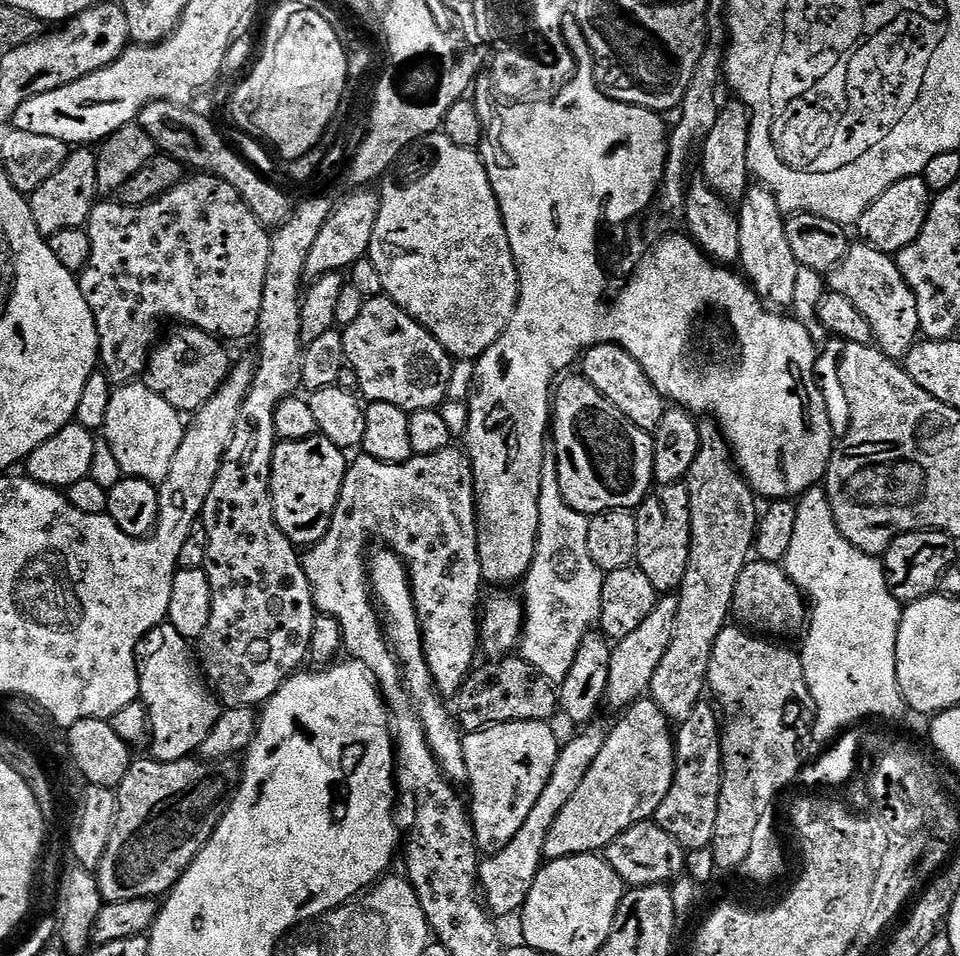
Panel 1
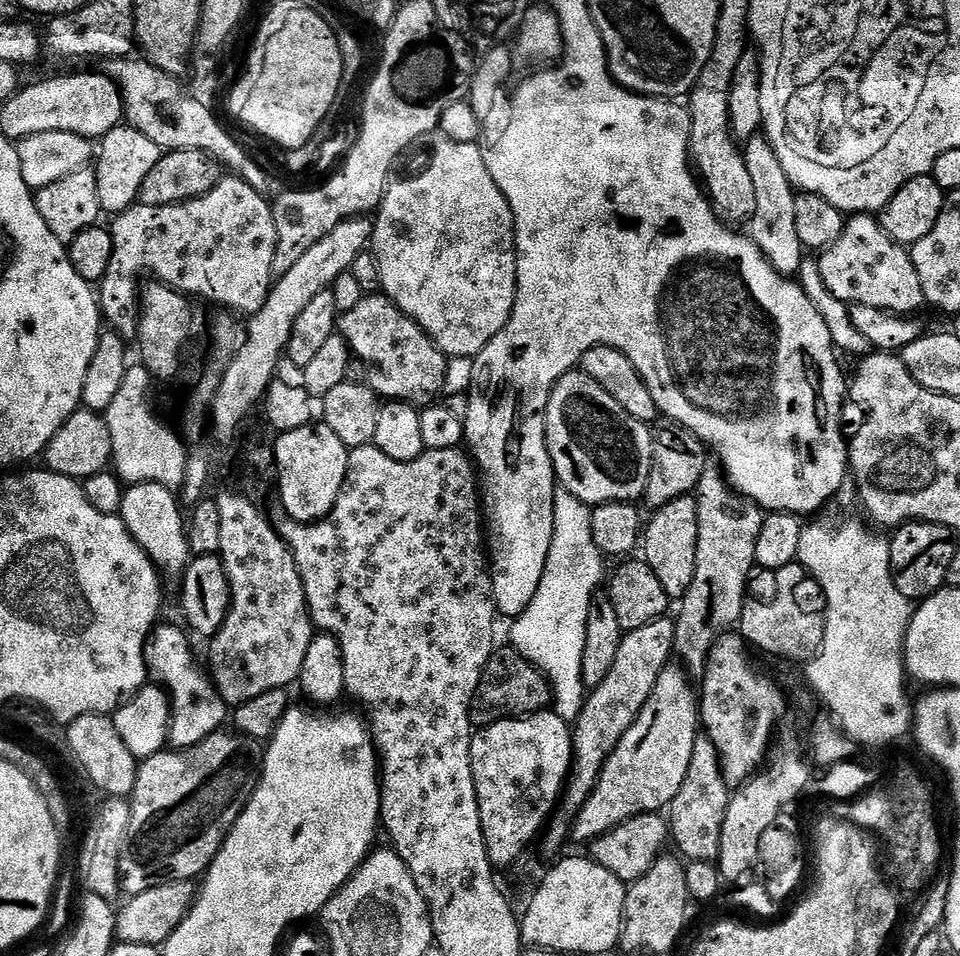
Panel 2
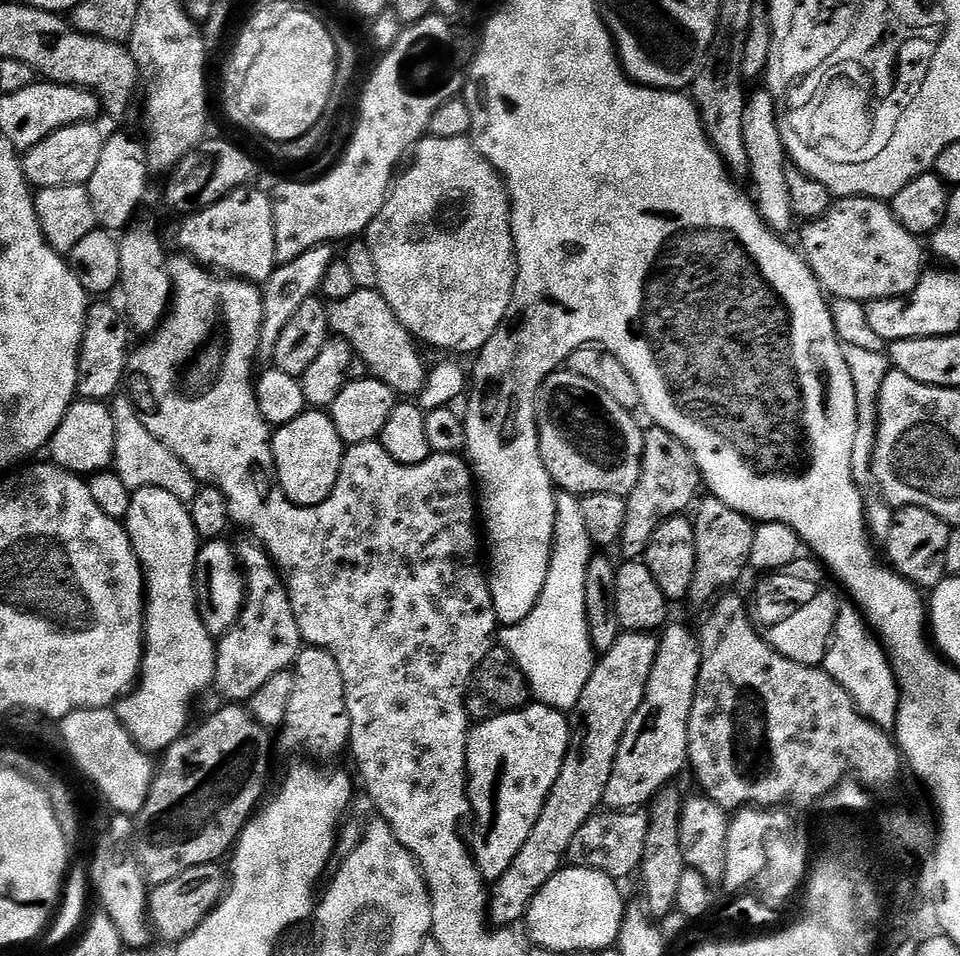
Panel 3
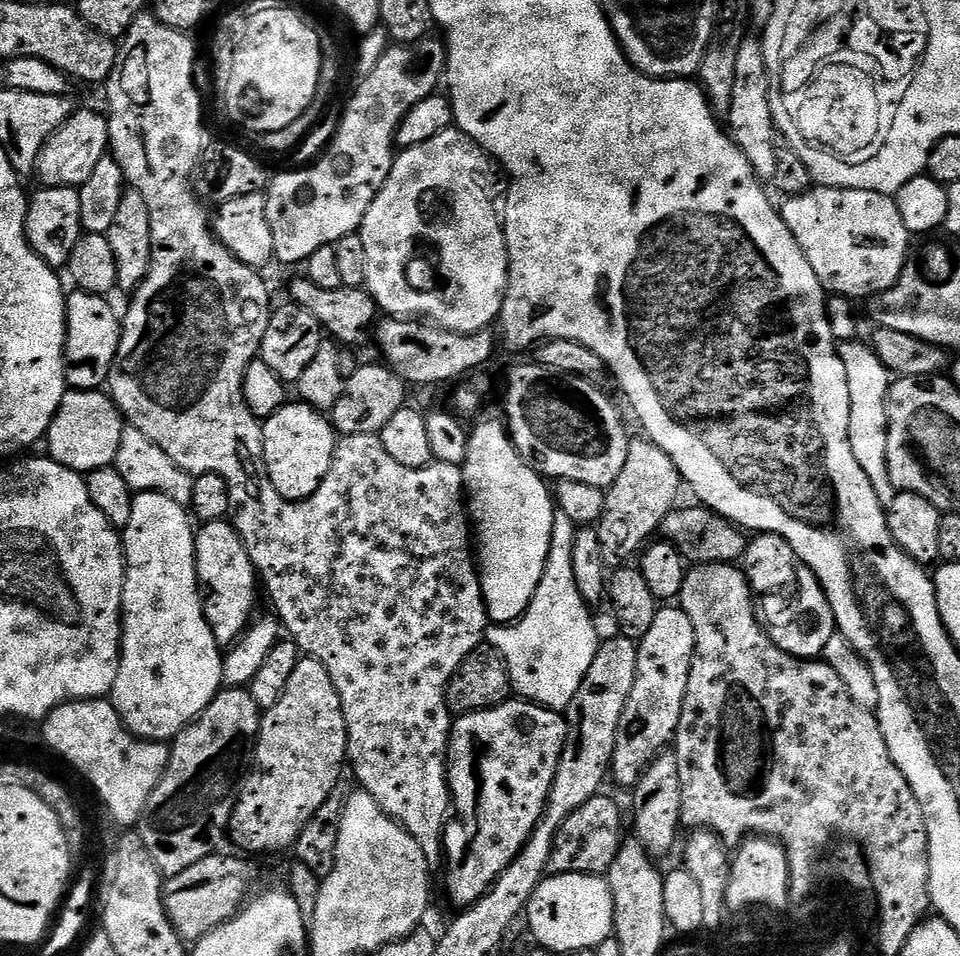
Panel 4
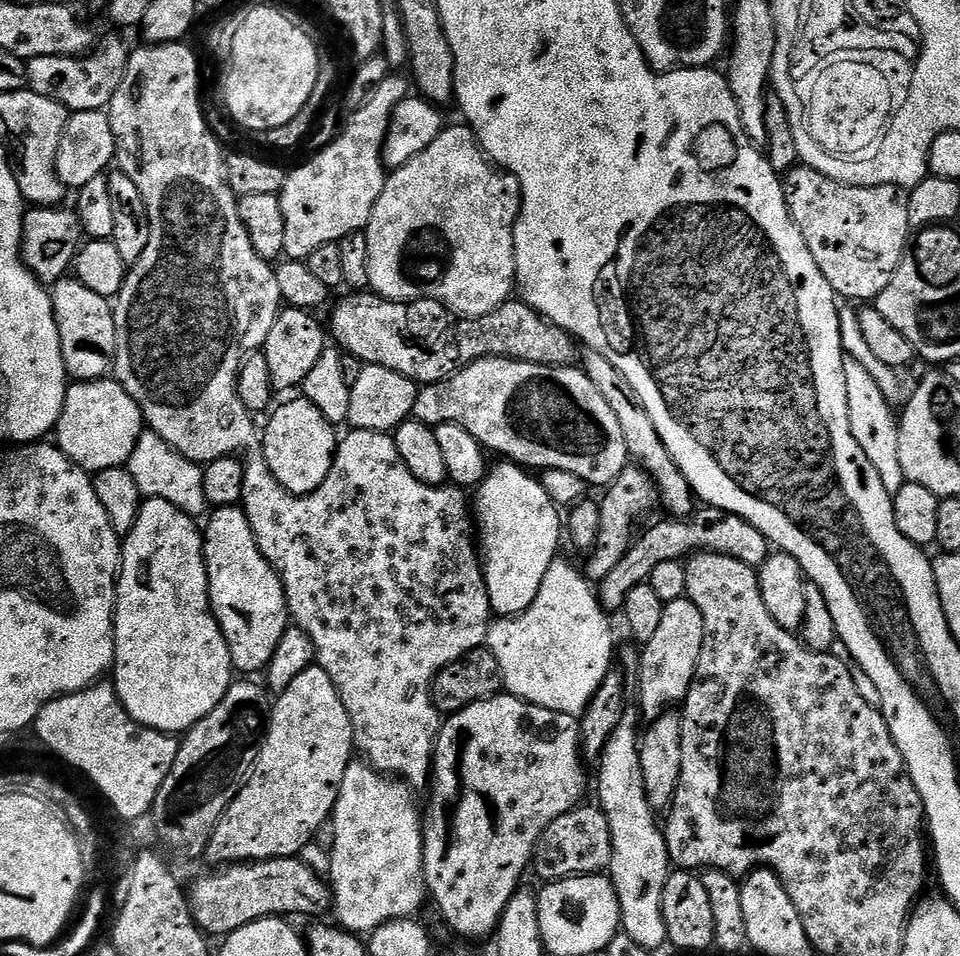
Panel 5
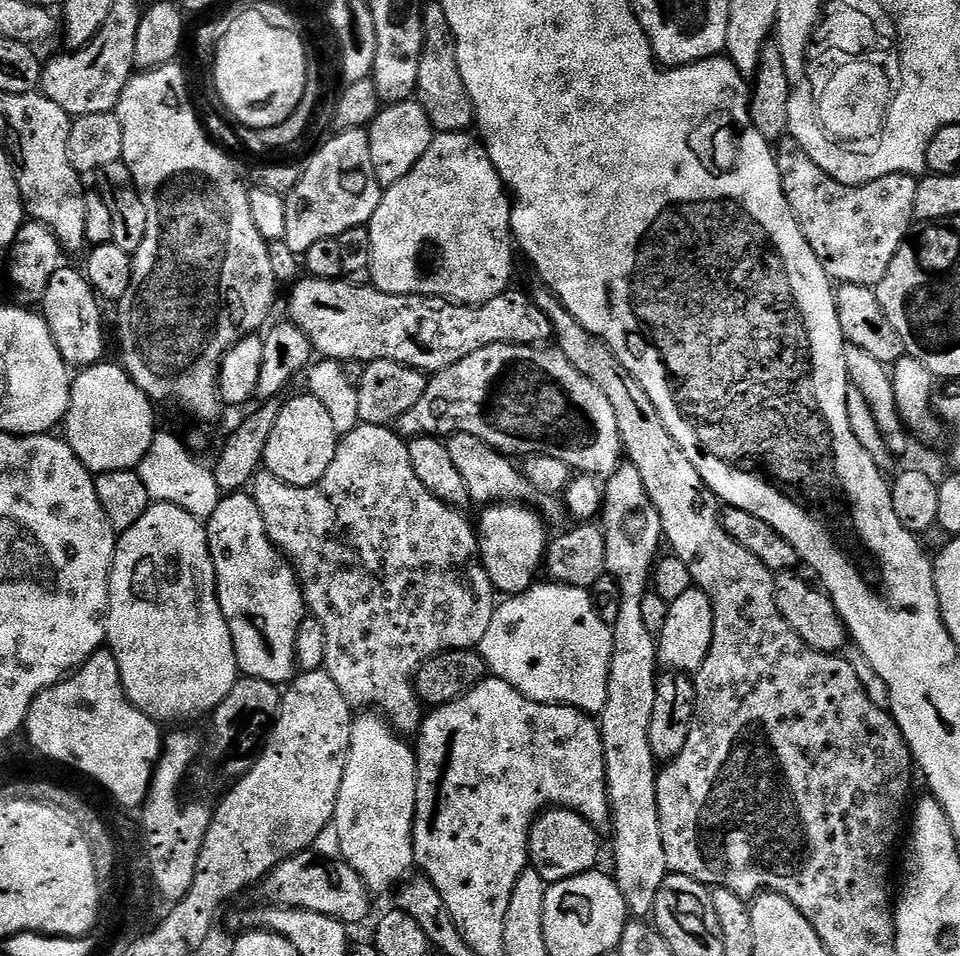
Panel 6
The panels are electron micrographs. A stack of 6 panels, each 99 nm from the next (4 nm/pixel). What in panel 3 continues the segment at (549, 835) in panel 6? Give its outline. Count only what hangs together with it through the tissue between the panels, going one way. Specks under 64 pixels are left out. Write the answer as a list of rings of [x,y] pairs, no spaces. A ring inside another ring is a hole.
[[[600,810],[596,815],[591,816],[574,834],[574,838],[568,847],[567,863],[573,868],[589,868],[598,870],[602,874],[612,877],[613,880],[623,881],[623,876],[628,876],[639,869],[644,861],[644,851],[646,850],[646,830],[648,829],[648,814],[644,810]]]

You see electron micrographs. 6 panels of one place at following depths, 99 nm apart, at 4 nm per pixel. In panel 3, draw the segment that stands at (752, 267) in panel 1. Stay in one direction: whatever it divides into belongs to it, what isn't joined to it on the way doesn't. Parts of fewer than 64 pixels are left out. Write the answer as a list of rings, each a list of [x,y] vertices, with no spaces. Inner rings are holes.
[[[760,90],[744,101],[742,114],[742,138],[746,138],[746,158],[752,188],[756,191],[754,203],[761,220],[777,234],[788,234],[794,223],[790,206],[790,190],[786,186],[786,174],[790,167],[790,157],[784,151],[782,134],[776,121],[776,101],[766,90]]]

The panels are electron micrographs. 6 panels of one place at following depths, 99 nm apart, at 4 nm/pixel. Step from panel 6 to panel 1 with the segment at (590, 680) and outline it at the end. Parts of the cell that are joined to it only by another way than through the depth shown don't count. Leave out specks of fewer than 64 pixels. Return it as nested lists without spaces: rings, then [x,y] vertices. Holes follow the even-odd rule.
[[[555,455],[544,457],[542,466],[542,490],[538,498],[538,514],[540,515],[540,533],[536,543],[536,557],[530,566],[522,587],[522,603],[524,605],[524,631],[518,645],[519,655],[524,657],[537,672],[546,674],[553,682],[562,682],[566,674],[570,674],[570,666],[574,663],[574,654],[578,654],[578,646],[585,634],[599,621],[600,603],[602,602],[602,586],[605,573],[590,558],[590,546],[586,546],[589,517],[583,512],[574,510],[566,502],[558,482],[558,466]]]

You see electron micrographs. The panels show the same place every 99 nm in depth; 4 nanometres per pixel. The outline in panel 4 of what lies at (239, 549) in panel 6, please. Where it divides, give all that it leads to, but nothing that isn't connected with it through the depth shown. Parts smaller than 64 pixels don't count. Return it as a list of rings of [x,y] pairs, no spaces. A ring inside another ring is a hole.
[[[227,519],[199,525],[196,532],[196,576],[202,585],[204,613],[212,627],[214,638],[222,646],[235,644],[253,619],[258,577],[256,568],[250,562],[250,554],[246,554],[242,538]]]

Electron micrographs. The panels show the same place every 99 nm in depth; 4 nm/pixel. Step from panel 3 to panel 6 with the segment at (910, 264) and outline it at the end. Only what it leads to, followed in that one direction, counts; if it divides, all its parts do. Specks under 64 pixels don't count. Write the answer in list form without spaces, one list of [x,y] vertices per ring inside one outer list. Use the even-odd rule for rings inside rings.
[[[785,138],[775,145],[774,151],[786,202],[806,242],[810,242],[810,250],[814,250],[818,262],[822,262],[822,270],[826,270],[828,279],[837,285],[861,284],[867,288],[880,284],[894,254],[898,254],[898,246],[913,227],[917,177],[890,174],[869,184],[843,184],[825,174],[796,140]]]

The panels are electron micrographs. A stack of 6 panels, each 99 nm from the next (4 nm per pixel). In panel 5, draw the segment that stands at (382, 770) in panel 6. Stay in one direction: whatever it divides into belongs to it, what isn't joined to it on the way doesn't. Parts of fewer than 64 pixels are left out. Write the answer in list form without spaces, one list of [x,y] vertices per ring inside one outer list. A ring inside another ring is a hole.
[[[353,762],[342,778],[336,810],[330,817],[332,848],[330,847],[330,886],[334,891],[335,923],[346,932],[370,934],[391,920],[406,920],[417,915],[428,896],[424,880],[424,830],[422,812],[412,801],[413,789],[403,780],[385,776],[367,762]]]

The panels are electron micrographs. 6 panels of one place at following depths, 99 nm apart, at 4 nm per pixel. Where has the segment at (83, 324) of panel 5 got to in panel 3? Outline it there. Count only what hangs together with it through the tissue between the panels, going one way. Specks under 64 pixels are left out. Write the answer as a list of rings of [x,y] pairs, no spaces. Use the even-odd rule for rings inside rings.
[[[96,302],[84,320],[84,340],[80,343],[80,383],[78,392],[85,400],[107,401],[121,391],[128,370],[130,325],[121,309]]]

